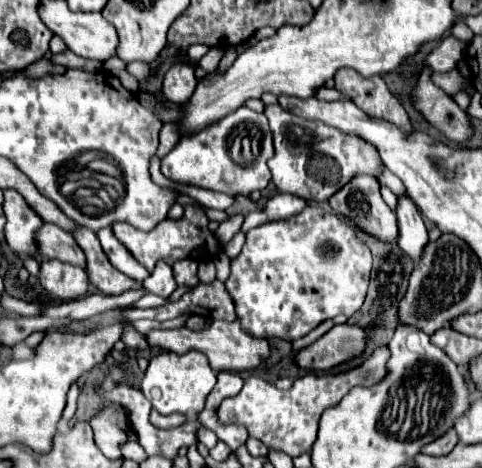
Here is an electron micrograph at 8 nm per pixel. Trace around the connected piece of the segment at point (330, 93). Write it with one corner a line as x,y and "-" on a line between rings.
322,87
320,88
315,95
315,98
322,99
324,101
336,101
336,100
351,100
348,96
345,94
339,92
335,88
329,88
329,87

